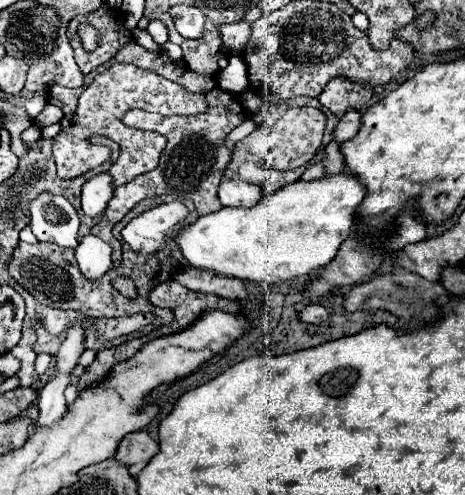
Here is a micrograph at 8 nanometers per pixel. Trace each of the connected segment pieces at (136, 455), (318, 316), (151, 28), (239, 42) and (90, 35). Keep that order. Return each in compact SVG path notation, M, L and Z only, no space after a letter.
M148 427L128 433L118 445L118 461L134 467L136 463L148 461L158 451L158 443L148 435Z
M308 303L308 305L298 313L298 317L300 317L302 321L306 321L306 323L322 323L322 321L326 321L328 311L326 311L322 305L318 305L318 303Z
M151 21L147 27L147 31L160 47L168 41L167 28L161 21Z
M240 21L234 25L222 25L220 33L222 33L224 45L234 51L242 51L250 39L250 27L252 27L252 23L248 23L248 21Z
M82 23L80 27L78 27L78 37L82 39L82 47L86 47L86 51L90 53L90 51L96 51L96 47L100 45L100 31L96 31L96 29L92 29L92 25L88 23Z

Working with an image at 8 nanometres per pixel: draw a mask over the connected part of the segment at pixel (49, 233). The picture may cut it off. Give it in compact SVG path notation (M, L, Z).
M42 191L30 203L30 227L40 241L76 249L80 219L74 205L50 191Z

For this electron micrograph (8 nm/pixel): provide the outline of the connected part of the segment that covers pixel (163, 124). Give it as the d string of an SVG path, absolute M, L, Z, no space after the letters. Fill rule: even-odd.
M212 89L208 93L208 105L212 105L212 109L208 109L208 113L188 115L188 117L182 117L182 115L164 117L160 113L150 113L150 111L142 111L142 109L130 109L122 117L122 123L128 127L162 133L168 139L168 145L160 157L160 165L154 171L144 173L144 175L136 177L134 181L130 181L128 185L122 185L114 191L114 197L110 199L106 213L104 213L106 219L120 221L138 201L152 197L152 195L160 195L160 193L176 193L180 197L190 197L200 215L210 215L210 213L222 209L216 189L218 189L222 173L232 157L232 151L224 145L224 141L230 135L230 131L244 121L246 113L244 113L242 105L234 97L230 97L230 93L220 91L220 89L216 89L216 91Z

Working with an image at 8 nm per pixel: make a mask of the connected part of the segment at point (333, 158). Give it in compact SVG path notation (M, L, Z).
M333 140L325 146L322 164L325 168L324 175L343 172L344 155L342 155L342 151L340 151L340 143Z

